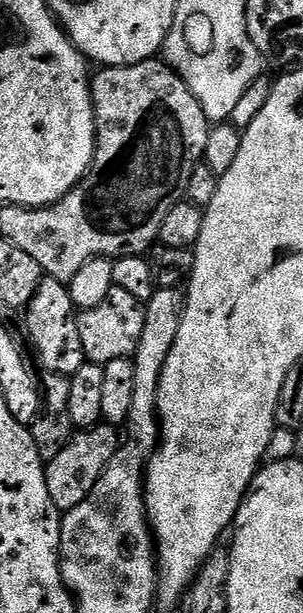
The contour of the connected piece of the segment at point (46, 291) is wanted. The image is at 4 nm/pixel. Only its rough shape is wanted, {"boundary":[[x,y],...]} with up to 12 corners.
{"boundary":[[44,278],[24,309],[54,378],[87,363],[70,289]]}

